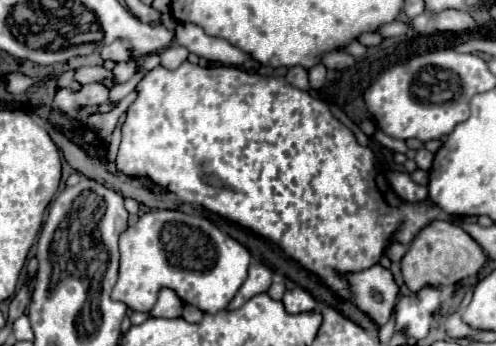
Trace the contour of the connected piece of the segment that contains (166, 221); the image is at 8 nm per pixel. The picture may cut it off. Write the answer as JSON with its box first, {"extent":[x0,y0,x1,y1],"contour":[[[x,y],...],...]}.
{"extent":[111,209,251,313],"contour":[[[153,209],[145,213],[137,221],[137,225],[129,227],[127,233],[121,235],[119,251],[121,251],[119,279],[113,287],[111,297],[115,301],[123,301],[129,309],[143,313],[151,311],[151,307],[157,301],[157,291],[163,287],[173,289],[181,297],[181,301],[195,305],[203,313],[217,313],[225,309],[229,301],[235,297],[235,293],[239,291],[248,275],[251,263],[250,251],[247,251],[239,241],[217,229],[209,219],[167,209]]]}

